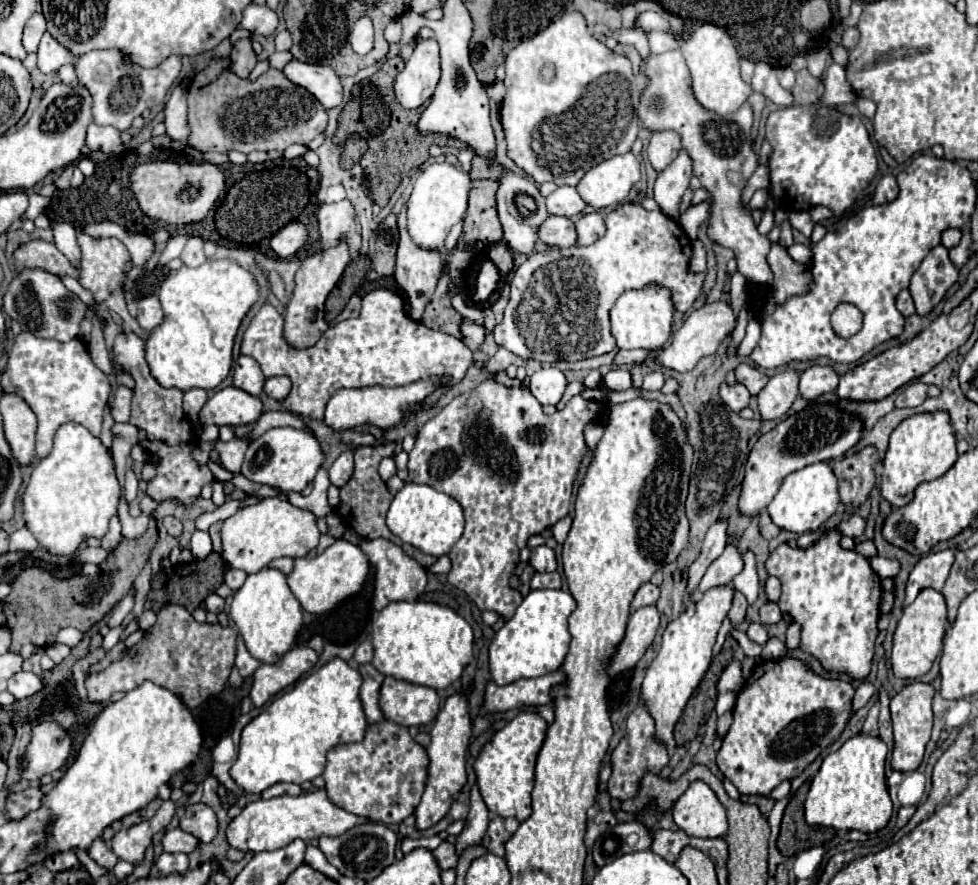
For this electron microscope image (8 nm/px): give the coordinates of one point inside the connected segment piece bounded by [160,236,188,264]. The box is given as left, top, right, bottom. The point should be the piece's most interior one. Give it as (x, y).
(172, 250)

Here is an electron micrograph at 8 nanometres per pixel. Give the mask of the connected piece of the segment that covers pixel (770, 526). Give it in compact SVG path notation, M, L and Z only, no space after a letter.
M762 510L762 512L758 514L758 524L760 524L760 534L762 534L764 538L768 538L768 540L776 538L778 532L780 532L780 528L772 522L772 518L768 516L766 510Z

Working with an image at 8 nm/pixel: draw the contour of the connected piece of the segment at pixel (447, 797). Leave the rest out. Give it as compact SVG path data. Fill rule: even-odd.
M454 694L446 700L444 708L438 712L434 726L430 730L430 746L426 748L428 754L428 778L426 778L426 788L422 794L420 804L414 810L416 816L416 830L426 830L434 824L438 824L446 812L450 810L454 802L454 794L460 792L460 788L466 784L466 748L470 744L472 736L472 722L468 714L468 700L464 694Z

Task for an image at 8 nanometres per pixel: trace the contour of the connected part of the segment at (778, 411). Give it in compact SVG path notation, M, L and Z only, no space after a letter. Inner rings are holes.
M780 372L762 388L758 396L758 412L762 420L780 420L798 398L798 372Z

